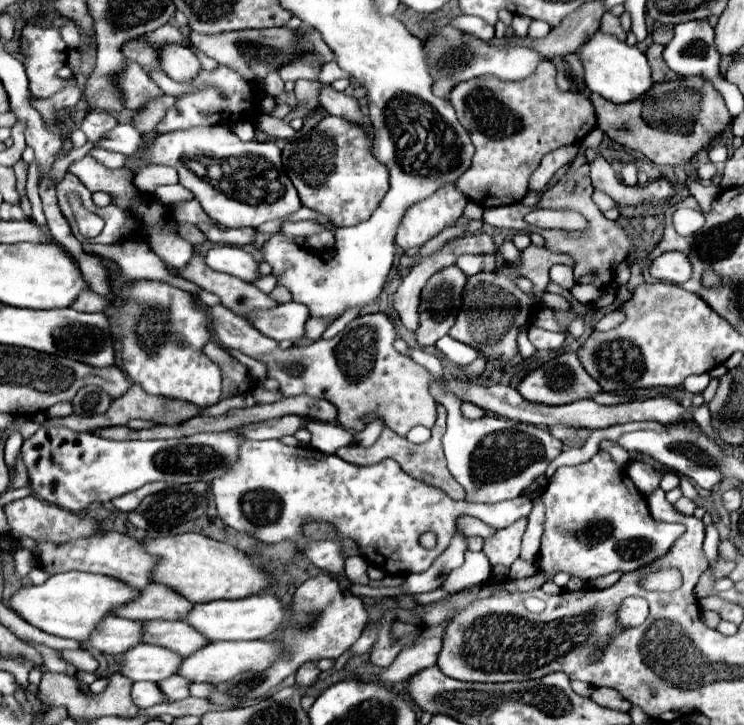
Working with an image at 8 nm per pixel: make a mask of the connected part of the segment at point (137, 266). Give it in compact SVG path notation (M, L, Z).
M119 242L119 244L83 244L83 248L89 253L102 253L103 257L113 258L119 264L119 276L123 280L135 280L135 278L149 278L149 280L163 280L169 282L181 290L187 290L191 294L199 294L199 286L171 276L161 262L161 258L147 246L147 242Z

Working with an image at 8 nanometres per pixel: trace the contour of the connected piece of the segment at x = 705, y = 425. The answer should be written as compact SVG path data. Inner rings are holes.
M702 405L693 413L693 421L711 440L715 440L717 433L711 425L711 414L706 405Z

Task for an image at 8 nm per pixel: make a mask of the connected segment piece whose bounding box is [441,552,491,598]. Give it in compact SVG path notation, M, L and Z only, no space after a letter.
M467 552L463 566L455 568L445 578L441 588L447 590L447 598L451 598L467 588L473 588L477 584L487 582L489 576L491 576L491 566L489 566L487 556L483 552Z

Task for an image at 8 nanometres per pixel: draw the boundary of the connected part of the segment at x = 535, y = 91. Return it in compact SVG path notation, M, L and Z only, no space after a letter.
M541 60L535 74L523 80L507 82L495 76L481 76L457 84L449 94L449 102L475 146L471 168L457 180L459 190L471 202L483 208L521 202L527 194L527 180L541 158L583 140L597 126L589 98L579 92L559 90L555 70L549 60Z

